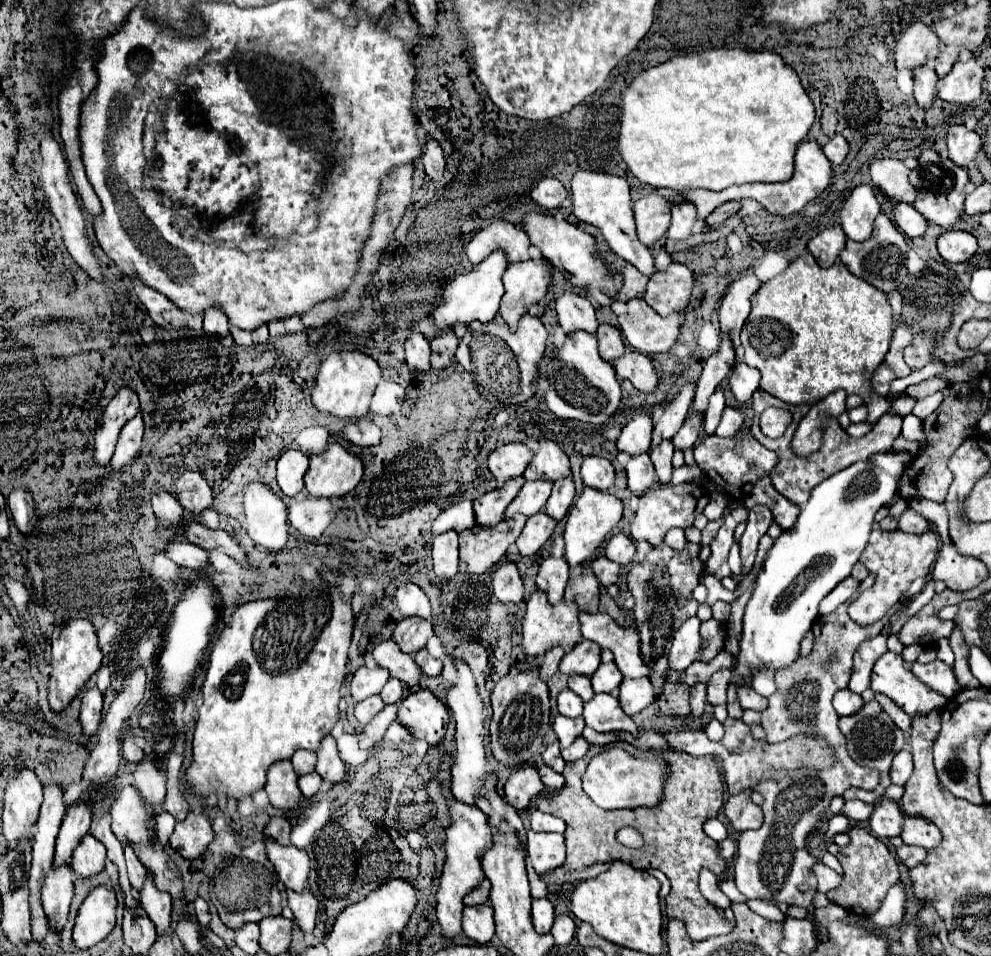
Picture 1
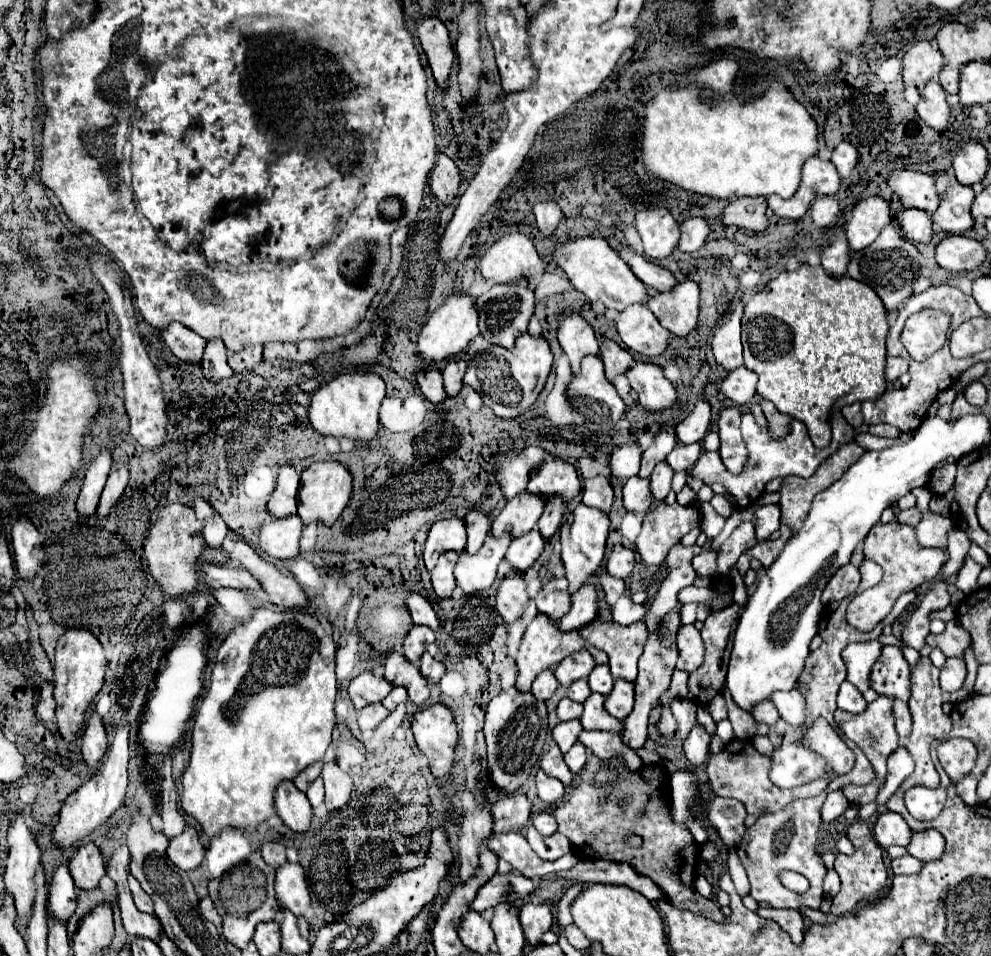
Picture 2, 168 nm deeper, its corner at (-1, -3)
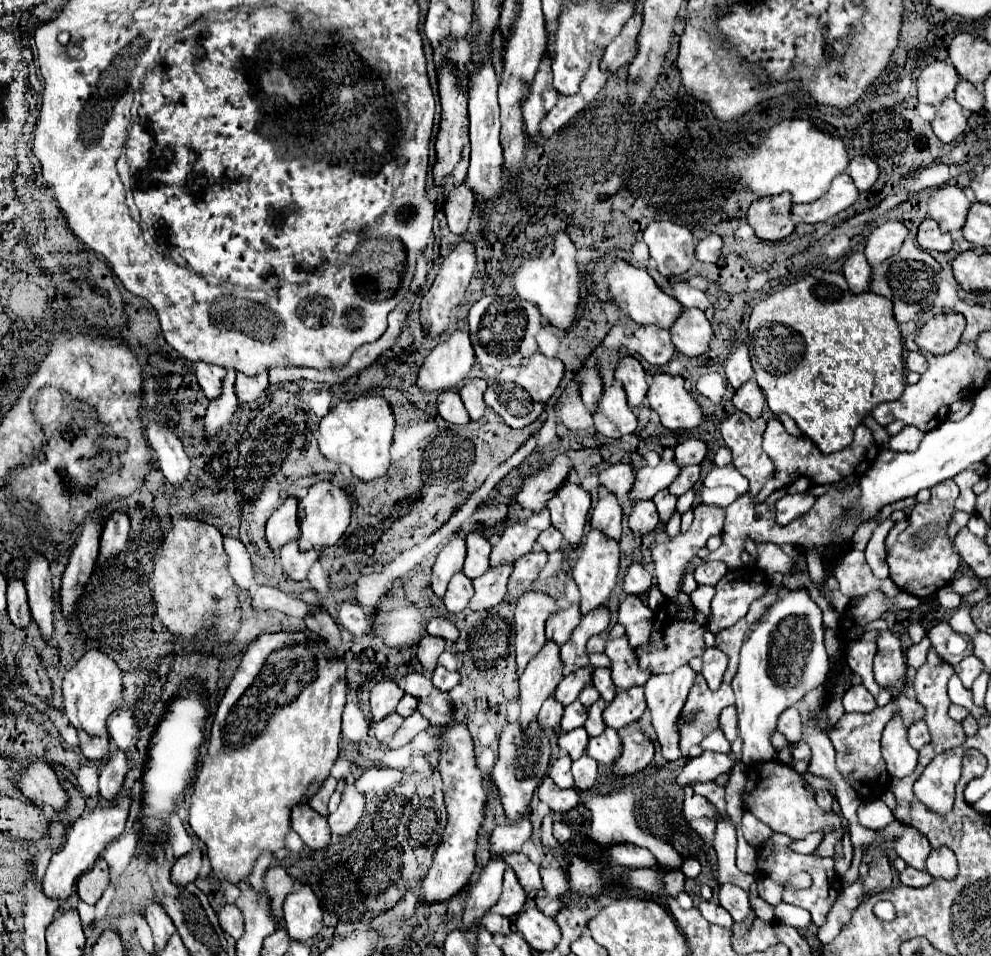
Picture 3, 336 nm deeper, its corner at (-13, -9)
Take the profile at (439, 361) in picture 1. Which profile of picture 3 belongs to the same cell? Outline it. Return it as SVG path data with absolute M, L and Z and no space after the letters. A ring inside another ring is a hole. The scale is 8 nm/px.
M479 378L469 380L469 382L459 390L459 396L461 396L461 400L463 400L463 404L465 404L465 408L467 408L469 416L471 416L471 420L479 420L479 418L483 418L483 414L485 414L485 408L487 408L487 406L485 406L485 400L483 400L485 390L487 390L487 382L485 382L485 380L479 380Z

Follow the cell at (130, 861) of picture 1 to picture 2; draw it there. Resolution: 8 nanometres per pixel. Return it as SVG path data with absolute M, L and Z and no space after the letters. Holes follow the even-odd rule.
M129 874L129 886L131 886L131 894L135 898L135 906L141 910L141 912L147 912L147 914L153 914L153 902L151 898L143 892L141 884Z

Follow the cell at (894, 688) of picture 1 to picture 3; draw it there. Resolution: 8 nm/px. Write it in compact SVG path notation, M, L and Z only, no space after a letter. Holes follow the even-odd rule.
M889 630L879 632L873 672L879 686L897 686L903 690L903 678L907 676L905 654L901 652L899 638L895 638Z

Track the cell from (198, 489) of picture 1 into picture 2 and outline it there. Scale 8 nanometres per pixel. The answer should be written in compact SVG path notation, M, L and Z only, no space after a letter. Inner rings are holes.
M193 496L193 510L195 510L197 520L203 522L201 532L203 532L205 542L213 548L221 548L227 536L227 524L219 516L219 512L207 500L203 500L203 496Z

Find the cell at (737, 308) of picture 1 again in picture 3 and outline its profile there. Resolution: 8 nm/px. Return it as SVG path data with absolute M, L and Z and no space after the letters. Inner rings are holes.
M741 344L737 350L731 352L727 364L725 364L725 374L729 384L737 390L741 384L745 384L747 380L753 378L753 370L751 370L751 360L749 360L749 352L747 346Z

